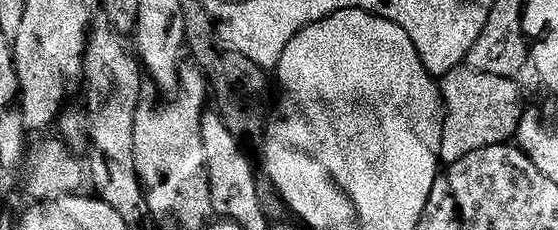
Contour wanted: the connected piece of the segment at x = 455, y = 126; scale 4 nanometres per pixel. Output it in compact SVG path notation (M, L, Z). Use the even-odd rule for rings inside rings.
M468 65L451 69L440 80L441 98L445 101L445 128L441 142L441 162L458 163L467 153L484 147L508 144L521 123L521 91L517 79L495 77L491 73L472 71Z

